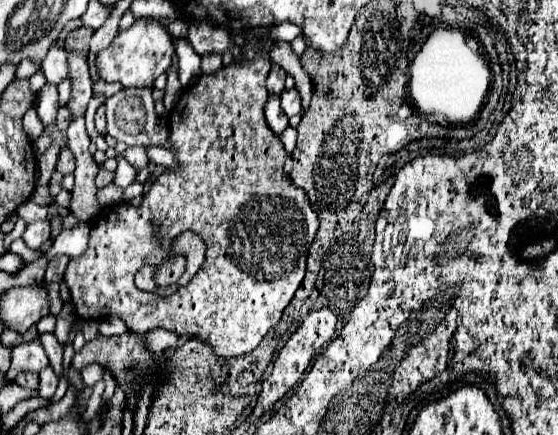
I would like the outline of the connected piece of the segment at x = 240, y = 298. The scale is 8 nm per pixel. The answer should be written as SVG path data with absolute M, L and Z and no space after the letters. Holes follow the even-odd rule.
M270 41L266 45L262 45L262 47L260 45L246 45L244 51L252 51L252 55L246 61L232 63L230 67L220 69L218 75L214 75L214 77L212 75L202 75L190 89L186 89L180 95L178 105L172 109L172 113L170 113L170 147L172 147L174 157L178 159L178 167L176 169L166 167L166 171L150 187L150 193L144 197L144 201L142 201L140 207L132 207L132 205L126 205L126 203L110 207L92 225L90 243L88 243L86 253L80 255L80 257L76 257L76 259L70 259L68 269L64 273L64 279L66 279L66 285L70 289L70 295L72 295L72 303L76 307L76 313L82 319L102 319L102 317L116 315L134 333L146 333L150 329L160 327L160 329L166 329L170 333L176 333L176 335L182 335L182 337L192 337L192 339L198 339L202 343L208 343L214 349L214 353L216 353L218 359L230 359L230 357L236 357L236 355L250 353L252 349L258 347L258 343L266 335L266 331L280 321L280 315L282 315L284 307L290 303L290 299L294 297L296 289L300 287L300 283L304 279L308 249L310 249L310 245L312 245L312 241L316 237L316 231L318 231L318 215L312 211L312 205L308 203L306 191L300 191L300 187L296 187L292 183L292 179L286 175L286 171L284 171L284 159L286 159L284 145L274 135L274 131L268 127L266 117L264 117L264 105L266 105L266 99L268 99L268 89L264 87L264 83L266 83L266 77L268 77L270 67L272 67L270 57L268 57ZM182 229L190 229L190 231L198 233L204 239L204 243L206 243L206 259L204 259L202 267L198 269L198 273L194 275L194 279L167 297L160 297L156 293L146 293L146 291L138 289L134 285L134 275L136 275L136 271L142 265L156 265L158 267L156 281L160 285L170 285L170 283L176 283L180 279L180 275L184 273L184 259L182 257L174 257L172 259L168 255L170 255L170 241L174 239L174 235L182 233Z

